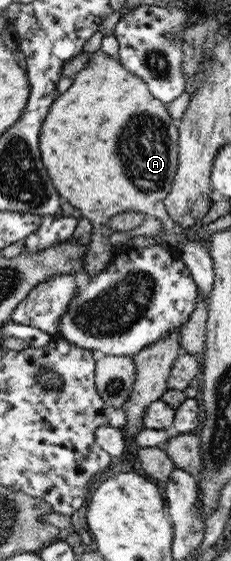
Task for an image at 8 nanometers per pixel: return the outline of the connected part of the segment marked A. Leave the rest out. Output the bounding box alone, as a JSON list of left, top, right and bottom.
[39,49,190,278]

